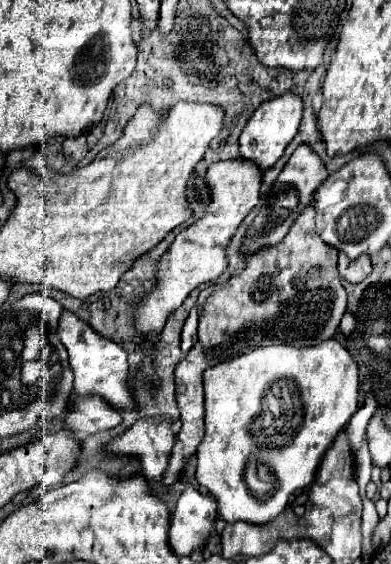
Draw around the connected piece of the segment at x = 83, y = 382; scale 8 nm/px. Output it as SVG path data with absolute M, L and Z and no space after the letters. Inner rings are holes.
M64 310L60 316L58 336L70 354L70 368L74 372L74 392L78 396L98 394L104 400L108 400L108 404L112 404L112 408L116 410L136 410L132 394L126 386L126 382L130 380L128 354L118 344L102 336L96 336L90 324L82 322L78 316L74 316L68 310Z

